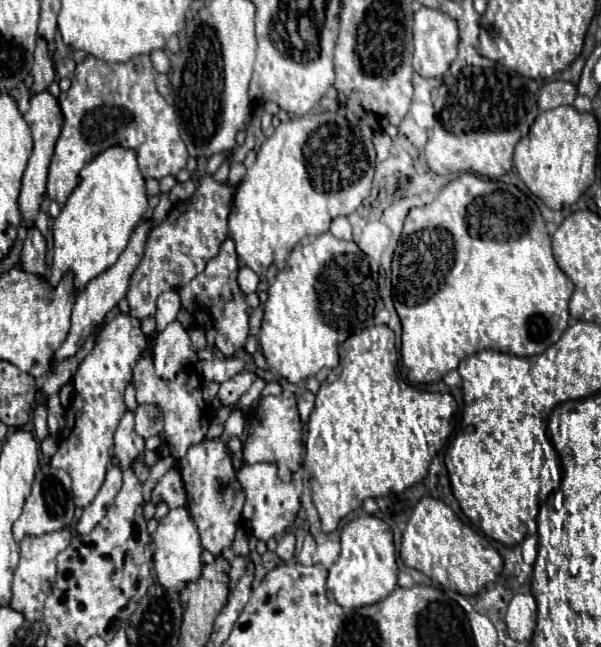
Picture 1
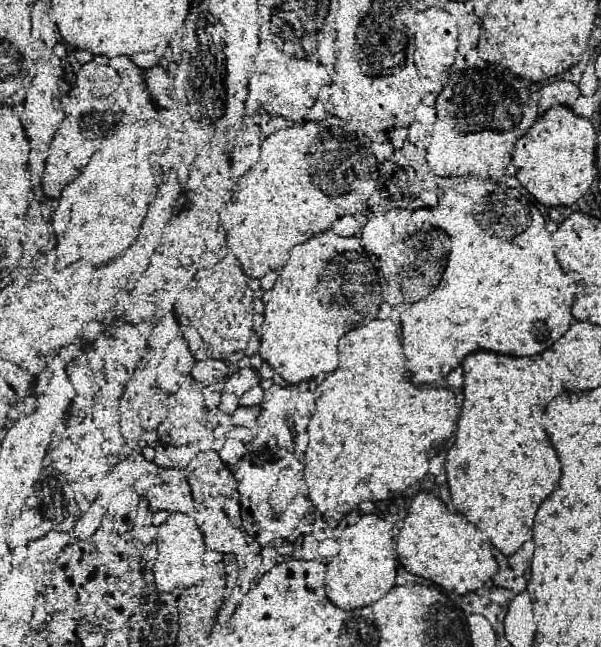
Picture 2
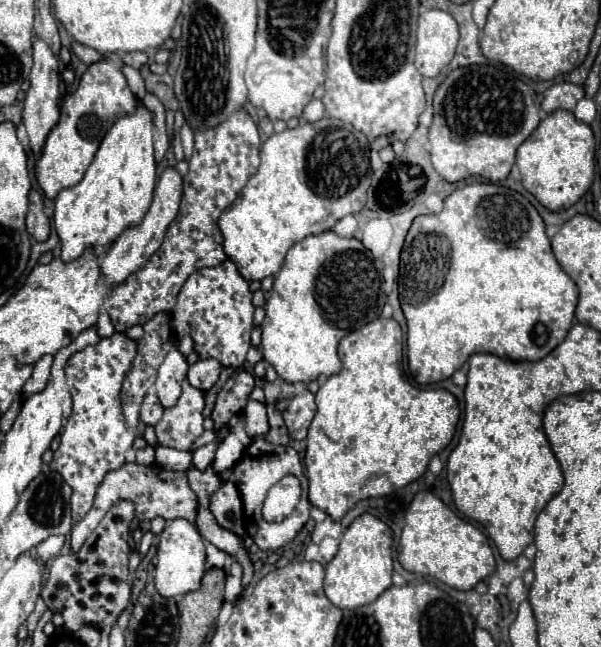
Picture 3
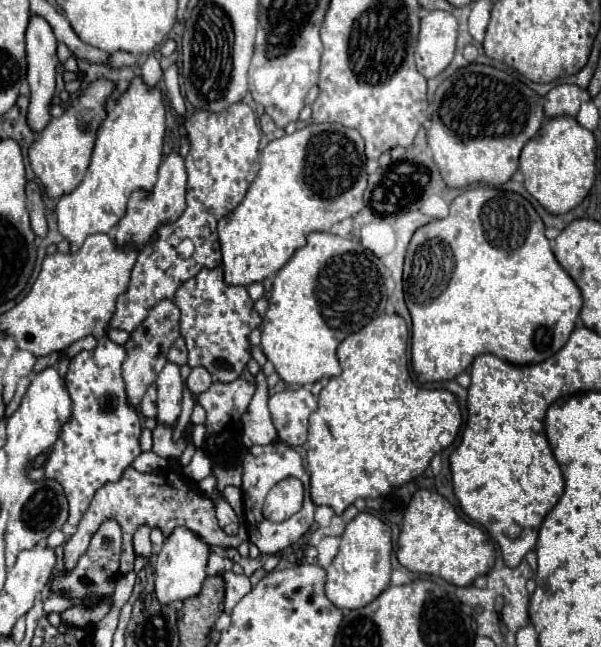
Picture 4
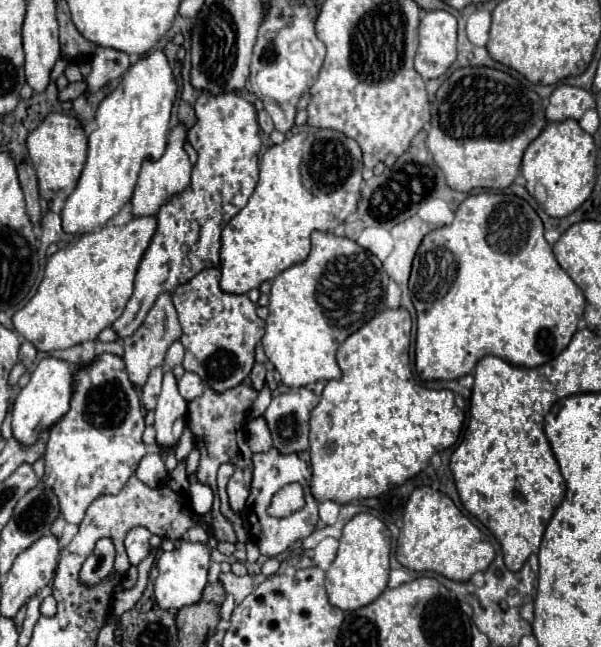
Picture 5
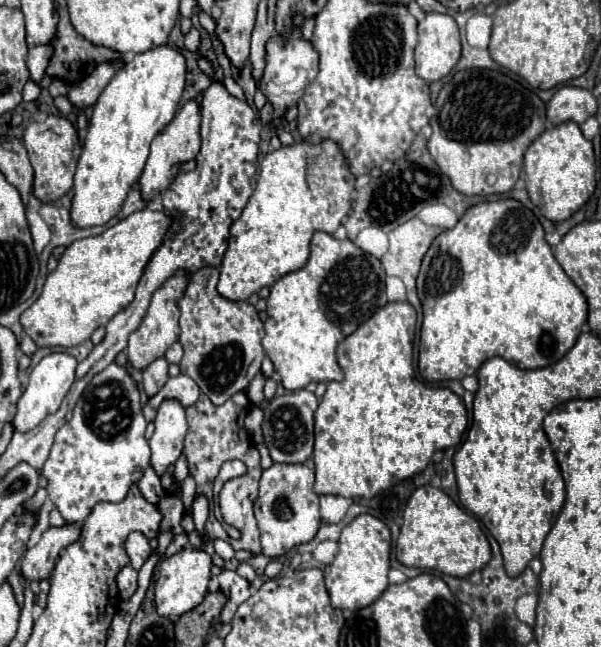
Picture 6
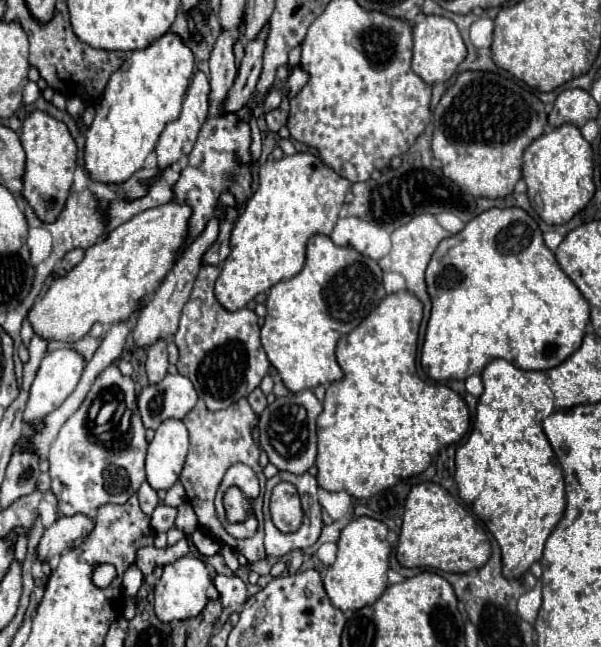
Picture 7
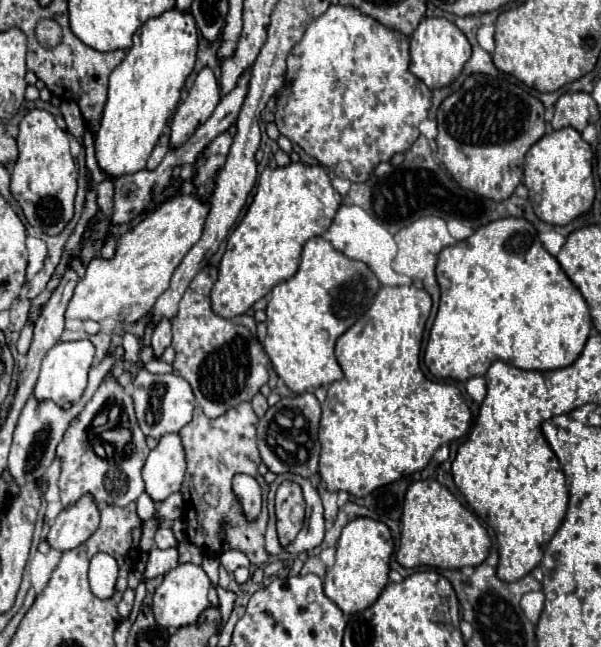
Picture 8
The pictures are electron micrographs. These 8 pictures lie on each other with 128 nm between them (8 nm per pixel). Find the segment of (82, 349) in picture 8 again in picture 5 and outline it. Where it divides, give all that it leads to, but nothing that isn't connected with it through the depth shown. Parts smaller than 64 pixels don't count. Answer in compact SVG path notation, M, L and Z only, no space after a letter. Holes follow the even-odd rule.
M44 358L30 374L30 382L20 390L12 410L12 432L22 444L34 444L38 434L60 420L70 408L72 396L72 366L60 358Z

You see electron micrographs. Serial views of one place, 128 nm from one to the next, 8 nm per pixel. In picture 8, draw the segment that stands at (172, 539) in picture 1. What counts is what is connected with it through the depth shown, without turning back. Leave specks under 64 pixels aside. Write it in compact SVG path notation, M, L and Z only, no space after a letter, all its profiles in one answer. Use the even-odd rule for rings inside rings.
M178 564L176 568L172 568L170 572L164 574L162 584L154 592L152 614L154 614L156 622L164 628L184 628L184 626L196 624L200 614L210 606L208 590L210 590L210 580L200 566Z

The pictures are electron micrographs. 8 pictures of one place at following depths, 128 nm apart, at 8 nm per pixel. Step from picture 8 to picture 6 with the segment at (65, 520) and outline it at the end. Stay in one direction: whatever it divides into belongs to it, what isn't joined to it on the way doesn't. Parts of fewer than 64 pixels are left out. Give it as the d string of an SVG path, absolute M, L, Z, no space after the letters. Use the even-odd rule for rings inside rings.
M64 524L60 528L48 528L42 534L42 540L30 548L22 560L20 572L26 580L42 580L48 578L54 570L54 564L60 552L80 538L80 528L74 524Z

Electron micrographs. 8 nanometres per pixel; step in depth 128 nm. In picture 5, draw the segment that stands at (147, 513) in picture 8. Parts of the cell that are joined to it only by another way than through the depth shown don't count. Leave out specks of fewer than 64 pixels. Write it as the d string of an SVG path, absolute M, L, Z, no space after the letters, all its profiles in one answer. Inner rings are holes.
M154 450L148 452L142 458L142 462L140 462L138 470L136 470L136 476L138 476L140 482L144 482L150 488L162 488L166 484L166 480L168 480L168 472L164 468L162 456L158 452L154 452Z

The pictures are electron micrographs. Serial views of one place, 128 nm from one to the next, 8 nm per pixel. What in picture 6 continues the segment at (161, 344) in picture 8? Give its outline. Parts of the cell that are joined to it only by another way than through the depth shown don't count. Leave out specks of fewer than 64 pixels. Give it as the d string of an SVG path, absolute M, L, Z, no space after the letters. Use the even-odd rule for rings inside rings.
M164 356L156 358L144 368L144 390L148 396L154 396L164 386L166 380L168 380L168 362Z

